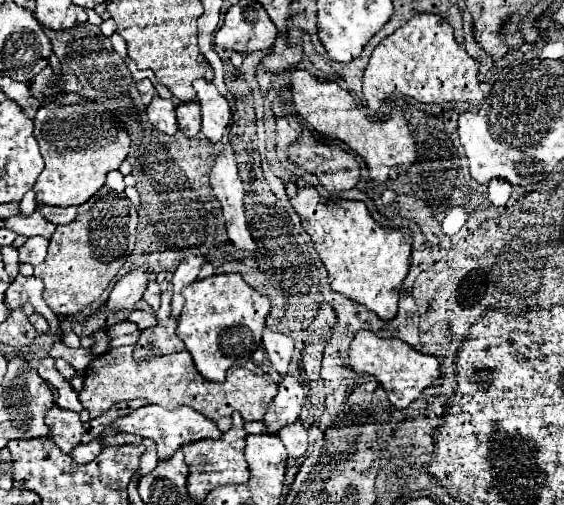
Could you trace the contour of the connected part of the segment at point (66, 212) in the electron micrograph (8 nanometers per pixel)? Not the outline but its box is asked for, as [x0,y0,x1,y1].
[36,204,76,226]

